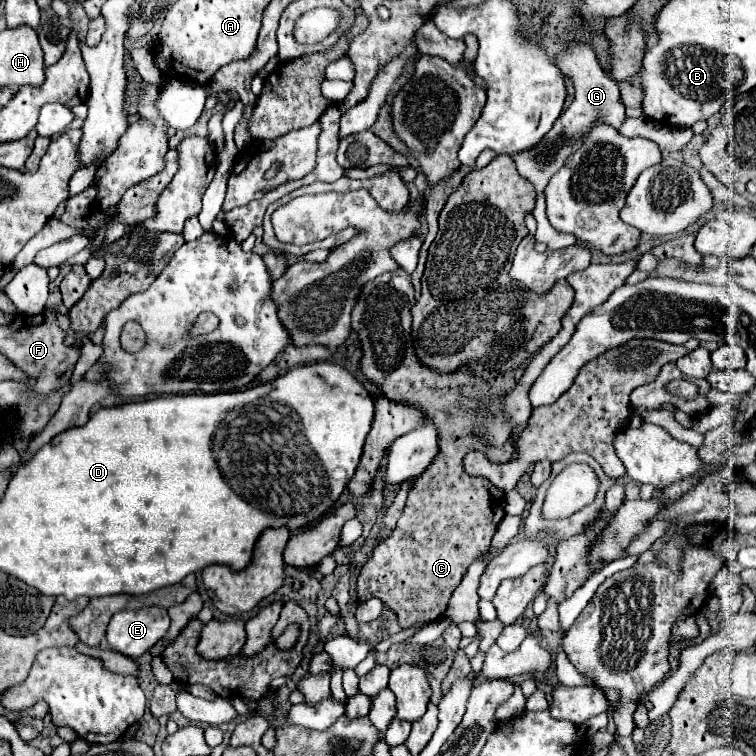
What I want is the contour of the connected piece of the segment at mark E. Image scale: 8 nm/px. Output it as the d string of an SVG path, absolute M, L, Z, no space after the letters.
M150 606L140 610L124 610L112 616L106 640L114 652L138 658L168 632L168 626L170 618L164 608Z

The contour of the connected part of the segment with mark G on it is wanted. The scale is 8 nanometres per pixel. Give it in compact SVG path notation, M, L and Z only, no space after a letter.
M580 42L580 44L570 44L568 50L562 50L558 54L558 66L562 70L562 74L566 78L572 80L574 88L576 88L576 98L574 102L566 108L566 112L562 112L562 116L556 120L556 124L552 126L552 130L544 136L544 140L536 146L536 148L530 148L526 152L520 152L514 158L516 166L518 166L518 172L526 178L526 180L532 180L534 188L536 188L536 208L534 208L534 218L538 222L538 230L536 230L536 240L538 242L546 242L548 244L548 250L560 250L560 248L566 248L566 246L572 246L576 244L576 236L572 234L562 234L562 232L556 232L548 218L546 218L546 200L544 200L544 188L546 184L550 182L550 178L564 166L566 158L570 154L574 154L578 150L578 146L582 144L582 138L586 136L586 132L592 128L594 120L602 120L614 128L620 128L620 124L626 120L626 114L624 114L624 106L620 104L620 90L618 90L618 82L612 82L600 68L598 60L596 60L596 54L594 50L590 48L590 44L586 42Z

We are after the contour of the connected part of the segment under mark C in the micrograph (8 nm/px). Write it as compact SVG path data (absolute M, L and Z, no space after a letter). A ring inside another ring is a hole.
M396 270L366 284L352 312L352 330L360 336L364 350L360 364L364 378L376 384L390 400L422 408L428 414L426 424L434 424L440 430L440 452L436 460L414 480L394 532L374 548L374 554L356 580L358 602L362 604L372 596L380 598L396 612L402 628L432 624L444 616L454 588L462 582L468 566L490 548L492 536L504 518L504 496L486 478L470 476L464 470L464 454L481 449L488 460L506 463L514 453L512 436L508 436L502 448L494 448L486 447L486 440L476 434L482 422L493 417L486 400L502 400L512 392L516 386L514 376L504 374L487 382L472 376L468 368L452 374L438 374L436 370L422 366L412 348L412 306L414 288L410 276L404 270ZM464 392L468 398L478 400L476 408L460 406Z

